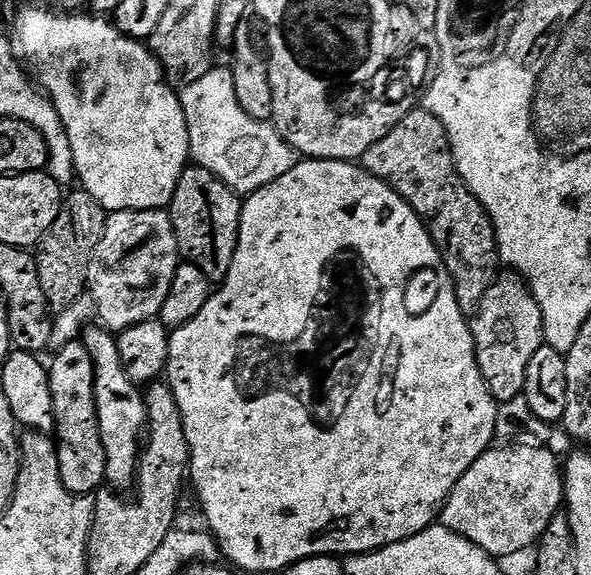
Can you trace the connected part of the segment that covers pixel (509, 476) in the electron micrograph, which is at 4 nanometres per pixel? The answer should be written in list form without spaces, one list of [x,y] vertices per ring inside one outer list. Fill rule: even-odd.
[[[517,444],[488,448],[462,475],[440,511],[440,526],[465,537],[494,559],[535,545],[563,504],[560,459],[548,446]]]

